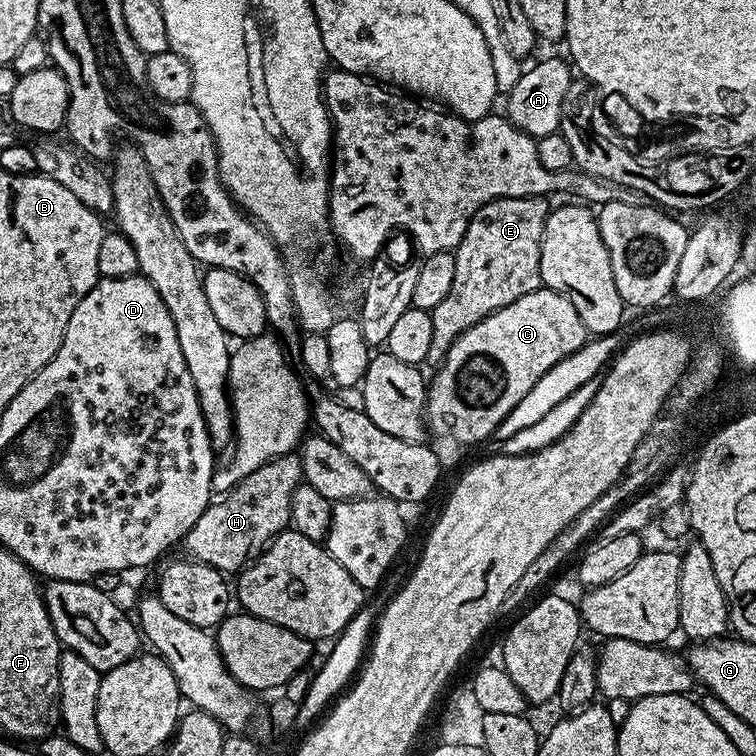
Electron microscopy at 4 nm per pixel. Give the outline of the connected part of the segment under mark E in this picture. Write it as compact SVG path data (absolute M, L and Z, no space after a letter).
M543 196L502 198L482 206L474 214L462 242L454 250L454 286L431 311L434 335L430 341L429 365L441 364L452 343L482 317L540 289L542 230L550 211L548 202Z

